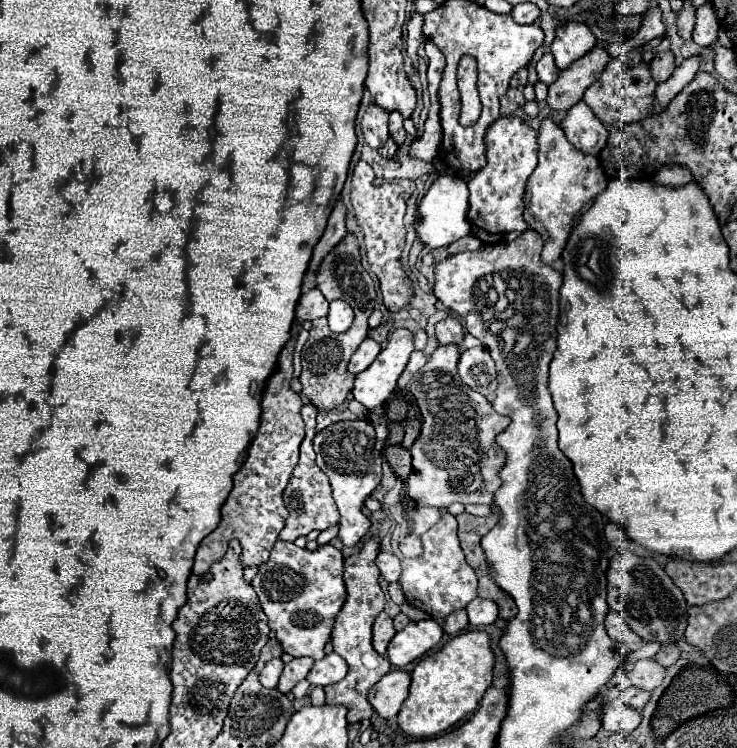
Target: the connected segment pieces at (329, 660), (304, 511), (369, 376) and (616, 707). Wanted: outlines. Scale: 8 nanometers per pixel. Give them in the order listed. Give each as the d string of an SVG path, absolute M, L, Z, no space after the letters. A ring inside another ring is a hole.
M331 652L313 664L307 680L313 686L327 686L327 684L343 680L345 674L347 674L347 662L339 654Z
M305 404L301 408L301 418L305 420L305 438L301 442L299 464L295 466L287 488L283 490L283 502L285 502L289 516L285 520L285 528L279 534L279 540L293 542L299 536L307 536L311 530L325 530L329 526L335 526L339 520L339 512L337 512L335 500L331 496L327 476L315 464L315 452L313 452L313 442L311 442L315 436L315 416L317 416L317 408L313 408L313 404Z
M395 328L387 340L387 346L379 352L373 364L357 374L353 386L353 398L367 410L381 406L395 390L409 354L413 352L413 334L405 328Z
M615 700L605 708L605 714L601 718L603 728L605 730L617 730L617 732L633 732L639 722L641 722L641 714L639 710L631 708L629 704L625 704L623 700Z

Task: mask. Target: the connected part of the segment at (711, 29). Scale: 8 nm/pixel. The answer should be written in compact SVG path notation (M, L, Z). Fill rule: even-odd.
M705 2L703 6L697 8L697 20L693 28L693 42L699 46L709 46L717 40L719 32L719 20L713 10L711 2Z

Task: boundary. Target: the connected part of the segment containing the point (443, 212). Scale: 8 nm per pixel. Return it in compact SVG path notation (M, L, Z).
M435 158L433 164L435 170L439 170L439 176L417 206L415 232L417 232L417 238L423 246L441 248L441 246L449 246L451 242L455 242L471 232L471 224L467 222L469 192L467 192L467 184L461 178L443 172L446 167L439 159Z

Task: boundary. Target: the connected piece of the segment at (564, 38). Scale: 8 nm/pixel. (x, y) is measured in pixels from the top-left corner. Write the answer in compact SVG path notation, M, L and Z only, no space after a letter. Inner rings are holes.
M567 22L557 28L555 40L551 44L551 54L555 58L555 66L559 70L567 68L587 52L595 48L597 40L587 24L583 22Z

